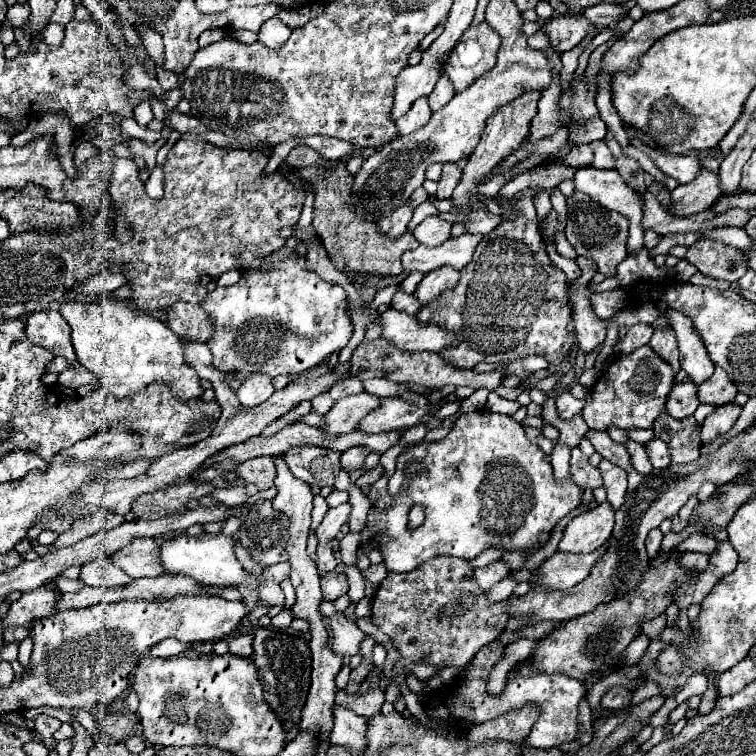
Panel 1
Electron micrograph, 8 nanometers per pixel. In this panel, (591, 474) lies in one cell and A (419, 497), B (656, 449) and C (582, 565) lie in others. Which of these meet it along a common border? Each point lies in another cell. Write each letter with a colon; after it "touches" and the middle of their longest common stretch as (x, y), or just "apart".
A: touches (576, 485)
B: apart
C: apart

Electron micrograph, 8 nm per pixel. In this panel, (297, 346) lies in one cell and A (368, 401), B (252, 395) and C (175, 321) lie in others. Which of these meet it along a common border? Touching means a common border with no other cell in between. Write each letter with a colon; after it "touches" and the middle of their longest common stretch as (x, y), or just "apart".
A: apart
B: touches (262, 372)
C: touches (211, 318)

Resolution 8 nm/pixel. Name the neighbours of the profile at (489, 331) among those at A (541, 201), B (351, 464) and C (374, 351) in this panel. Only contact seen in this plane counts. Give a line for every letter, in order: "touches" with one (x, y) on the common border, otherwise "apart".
A: touches (535, 208)
B: apart
C: touches (452, 364)

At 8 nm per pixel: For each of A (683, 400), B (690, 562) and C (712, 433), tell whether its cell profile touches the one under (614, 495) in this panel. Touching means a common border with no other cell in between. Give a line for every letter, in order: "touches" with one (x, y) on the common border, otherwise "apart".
A: apart
B: apart
C: apart

